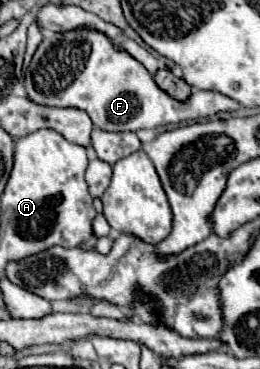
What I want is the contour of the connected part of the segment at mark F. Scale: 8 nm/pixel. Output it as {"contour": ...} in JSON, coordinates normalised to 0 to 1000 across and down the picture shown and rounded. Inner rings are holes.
{"contour":[[[338,79],[185,95],[108,176],[92,236],[108,268],[131,279],[315,295],[346,312],[362,344],[400,355],[592,350],[762,317],[808,317],[846,301],[908,301],[923,290],[915,274],[831,247],[746,241],[715,274],[654,268],[654,257],[592,225],[592,209],[546,171],[485,138],[446,133],[408,95]]]}

